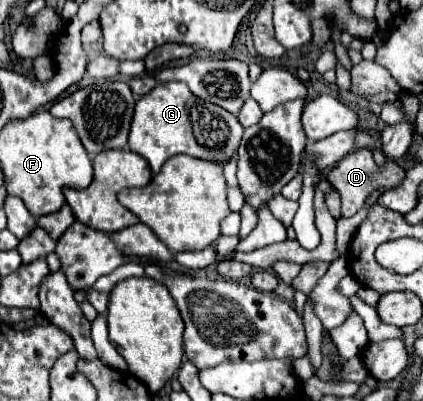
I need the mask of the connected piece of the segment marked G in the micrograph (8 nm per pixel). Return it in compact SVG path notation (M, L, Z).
M158 83L146 97L136 101L132 127L128 135L128 147L148 159L154 173L160 171L162 163L174 155L190 155L202 157L208 161L224 163L228 161L240 143L244 129L238 123L236 115L226 109L202 101L194 93L190 93L184 83Z

